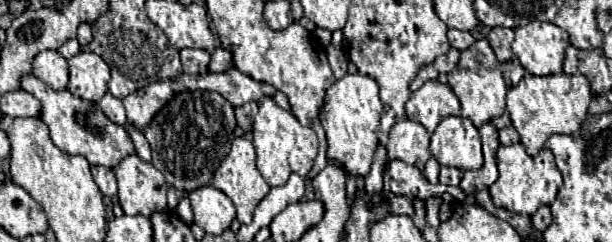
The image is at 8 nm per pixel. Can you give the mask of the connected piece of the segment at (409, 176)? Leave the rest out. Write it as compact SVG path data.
M399 159L391 161L387 171L391 175L389 189L395 195L407 195L407 197L415 197L415 199L429 199L429 197L435 197L435 195L449 193L462 203L465 201L475 203L475 199L471 195L465 195L459 187L429 183L419 167L409 165L405 161L399 161Z

